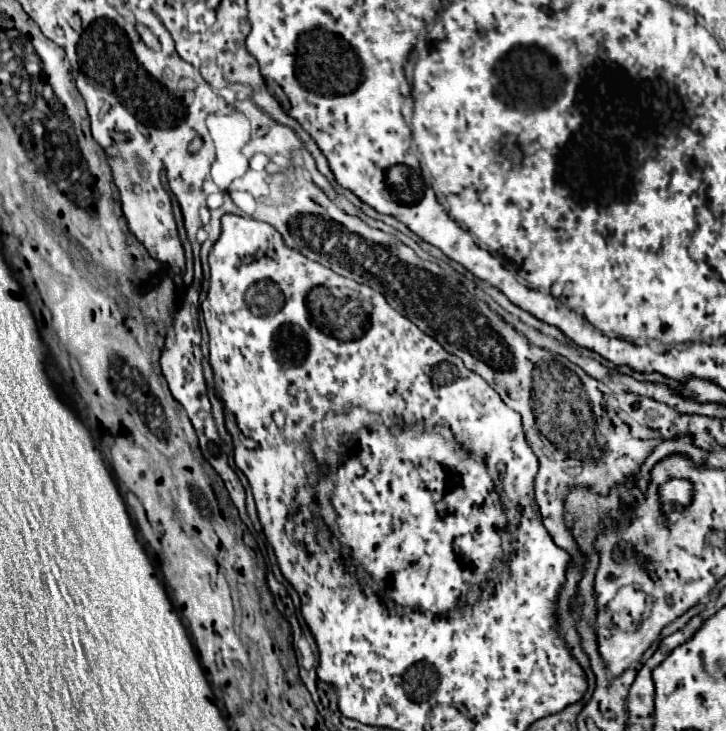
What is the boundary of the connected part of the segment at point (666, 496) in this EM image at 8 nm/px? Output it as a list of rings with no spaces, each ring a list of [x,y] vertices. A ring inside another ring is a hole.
[[[668,478],[660,488],[660,512],[664,510],[684,510],[692,504],[692,482],[686,478]]]

